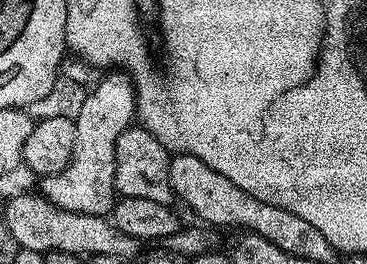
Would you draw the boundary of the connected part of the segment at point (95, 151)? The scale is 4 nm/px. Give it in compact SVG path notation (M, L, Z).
M114 69L93 88L87 90L84 105L75 117L76 145L70 163L60 173L47 175L41 180L41 194L52 205L72 213L109 216L116 202L116 141L136 119L134 84L129 75Z

